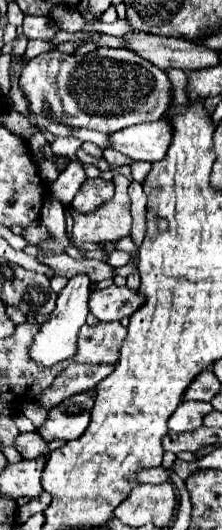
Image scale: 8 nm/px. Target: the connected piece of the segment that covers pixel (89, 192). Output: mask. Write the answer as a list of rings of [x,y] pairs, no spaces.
[[[95,178],[95,180],[87,180],[81,190],[77,192],[75,200],[71,206],[75,206],[75,210],[83,210],[85,212],[91,212],[91,210],[97,210],[103,202],[111,200],[115,194],[115,186],[112,181],[104,180],[103,178]]]

